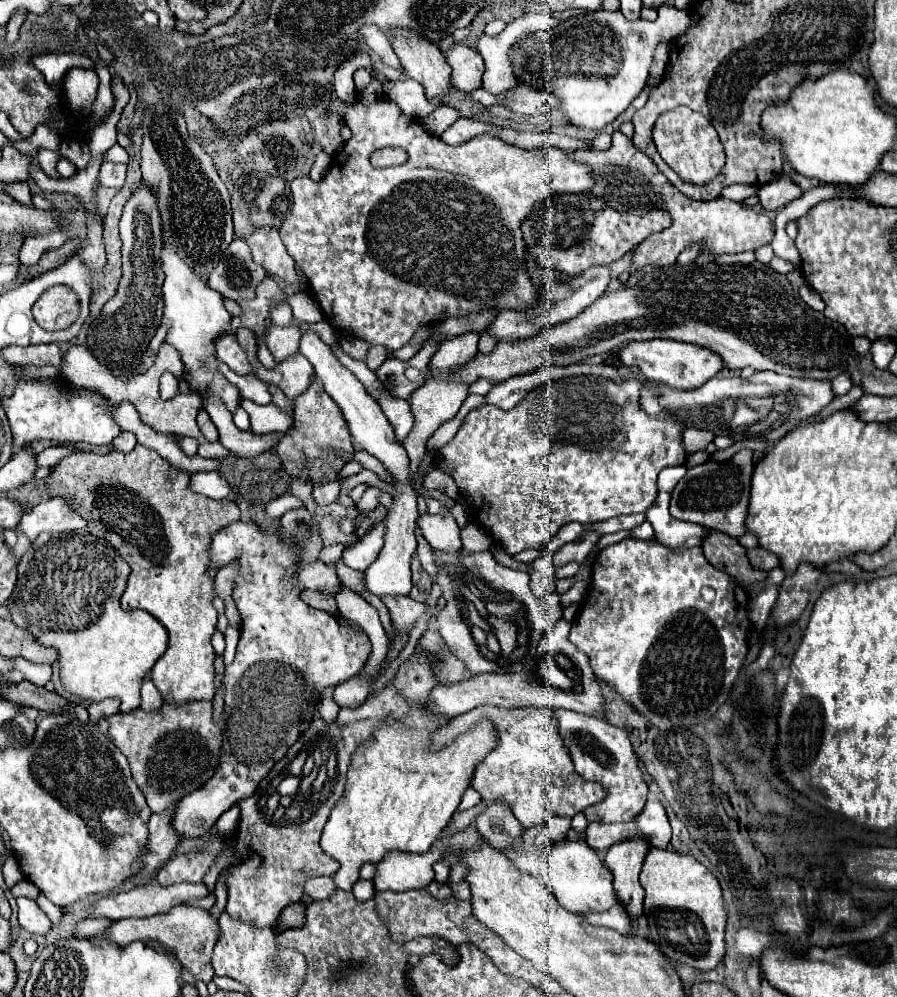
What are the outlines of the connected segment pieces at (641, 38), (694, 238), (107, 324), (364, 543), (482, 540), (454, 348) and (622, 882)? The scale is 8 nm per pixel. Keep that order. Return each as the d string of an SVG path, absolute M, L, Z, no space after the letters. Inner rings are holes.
M672 4L662 6L658 10L658 20L654 22L646 22L646 20L630 22L622 16L622 12L610 12L604 8L598 12L578 14L574 18L560 22L554 30L546 34L534 32L528 34L524 40L520 40L520 46L524 46L526 64L524 64L524 74L516 76L516 82L518 86L528 86L532 90L544 90L542 82L552 84L554 94L560 100L560 110L572 126L584 130L602 130L606 124L616 120L646 86L646 80L650 76L650 66L654 60L654 50L658 48L658 44L682 36L686 30L688 30L686 10L678 10Z
M622 132L612 134L612 144L608 150L576 150L570 156L572 160L578 160L580 164L592 168L594 188L590 192L598 198L604 198L608 208L614 208L620 214L628 212L634 216L644 216L654 208L666 210L670 214L672 224L666 230L650 234L634 248L630 274L642 272L644 268L672 266L678 254L694 244L702 244L702 254L738 254L746 250L756 250L772 242L774 228L764 212L756 212L754 208L742 206L726 198L716 198L710 202L688 200L668 182L668 178L656 168L656 164L648 156L634 148L632 140L628 140Z
M146 182L132 192L130 200L124 206L120 218L120 238L122 238L122 280L118 292L108 300L96 320L88 328L88 348L112 370L114 376L134 376L136 368L142 364L148 342L152 340L156 328L162 320L162 296L160 284L164 274L160 272L160 212L156 202L156 192ZM126 306L130 306L130 316L126 316Z
M378 522L376 526L372 526L354 546L344 550L344 556L342 556L344 564L364 572L364 568L368 568L368 564L372 564L378 558L384 546L384 534L386 534L384 522Z
M472 522L462 530L462 542L464 542L464 552L468 554L492 548L492 538Z
M468 334L468 336L458 336L456 340L448 340L448 344L440 344L436 354L430 360L428 382L424 382L424 386L420 386L410 396L410 408L412 408L412 414L414 414L416 422L414 422L414 428L412 428L412 432L408 434L408 438L404 442L404 448L406 448L408 458L410 458L412 480L416 478L420 462L422 462L422 458L426 454L428 438L438 430L440 424L444 424L446 420L450 420L450 418L454 418L458 414L462 402L468 396L468 384L456 380L456 374L458 374L460 368L464 368L478 354L478 348L476 348L478 338L480 338L478 334Z
M626 840L624 844L616 844L608 848L604 856L604 864L614 874L616 896L622 902L624 910L628 912L630 920L634 920L634 924L642 916L644 890L640 890L638 874L642 868L644 852L648 848L650 846L644 844L644 840Z

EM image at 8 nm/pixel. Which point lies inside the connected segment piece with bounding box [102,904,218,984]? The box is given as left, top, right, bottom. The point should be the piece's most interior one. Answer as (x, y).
(188, 933)

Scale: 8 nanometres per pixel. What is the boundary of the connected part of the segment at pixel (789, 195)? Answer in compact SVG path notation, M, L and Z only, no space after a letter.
M780 176L768 184L764 184L758 192L758 198L760 198L760 206L768 212L774 212L774 210L780 210L784 208L788 202L800 198L802 190L786 176Z

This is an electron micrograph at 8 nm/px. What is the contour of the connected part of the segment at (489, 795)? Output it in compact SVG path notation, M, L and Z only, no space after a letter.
M480 706L464 716L456 716L440 730L432 732L428 752L438 752L452 744L460 734L472 730L482 720L492 722L498 744L492 748L484 760L480 760L472 776L472 788L480 792L482 800L502 800L510 806L514 816L522 822L524 828L540 826L548 818L556 814L574 816L582 808L588 808L604 798L604 788L600 784L592 784L576 774L572 768L572 760L560 734L556 734L556 718L552 716L552 708L488 708Z

